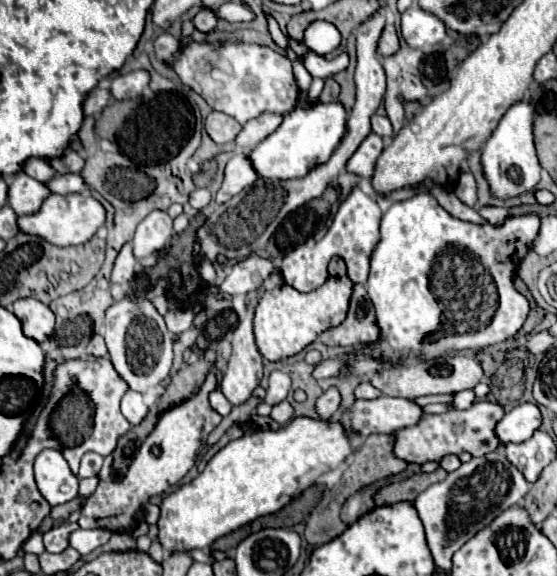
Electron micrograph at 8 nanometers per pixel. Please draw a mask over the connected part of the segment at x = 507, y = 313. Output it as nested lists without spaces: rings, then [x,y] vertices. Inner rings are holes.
[[[426,191],[404,201],[396,201],[382,215],[382,239],[372,253],[370,277],[366,281],[368,295],[376,309],[380,339],[376,343],[364,343],[354,349],[354,353],[362,353],[370,359],[382,359],[386,365],[406,365],[412,361],[438,359],[454,351],[484,349],[514,337],[528,315],[528,299],[516,291],[514,275],[518,263],[530,251],[538,229],[538,215],[510,215],[496,227],[488,221],[480,225],[460,221],[440,207],[438,201]],[[500,247],[518,247],[518,251],[502,261]]]

